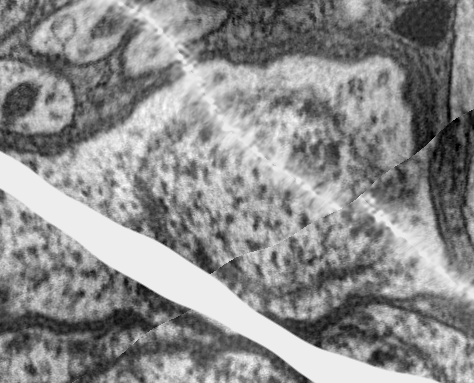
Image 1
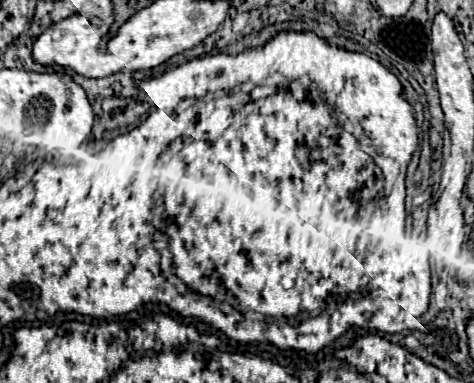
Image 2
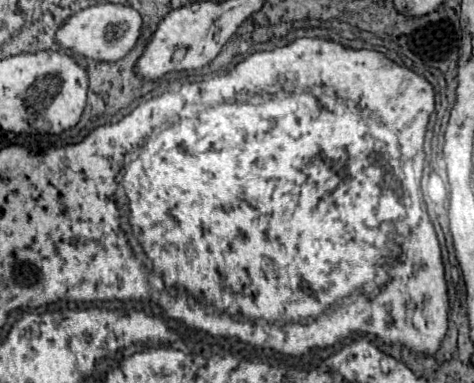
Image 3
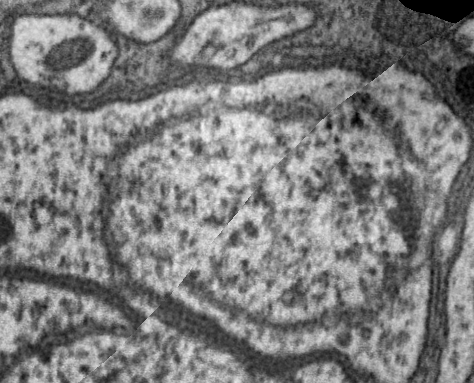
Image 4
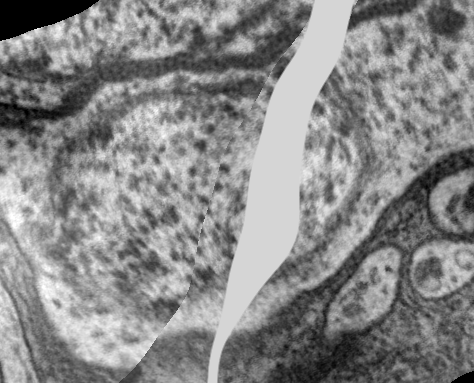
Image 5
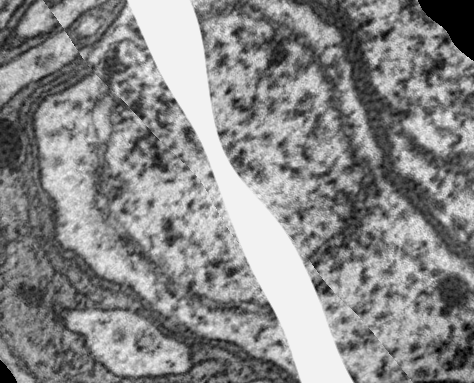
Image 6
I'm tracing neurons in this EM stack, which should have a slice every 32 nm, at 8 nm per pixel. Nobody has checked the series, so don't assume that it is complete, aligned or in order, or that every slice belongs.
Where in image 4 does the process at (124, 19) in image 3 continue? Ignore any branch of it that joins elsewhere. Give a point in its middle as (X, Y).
(143, 15)

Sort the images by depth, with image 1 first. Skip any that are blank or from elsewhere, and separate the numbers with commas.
1, 2, 5, 6, 3, 4

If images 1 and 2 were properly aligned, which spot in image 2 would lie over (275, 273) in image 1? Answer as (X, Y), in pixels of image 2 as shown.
(279, 297)

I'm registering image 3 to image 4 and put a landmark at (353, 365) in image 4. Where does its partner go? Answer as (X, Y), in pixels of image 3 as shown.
(385, 342)

